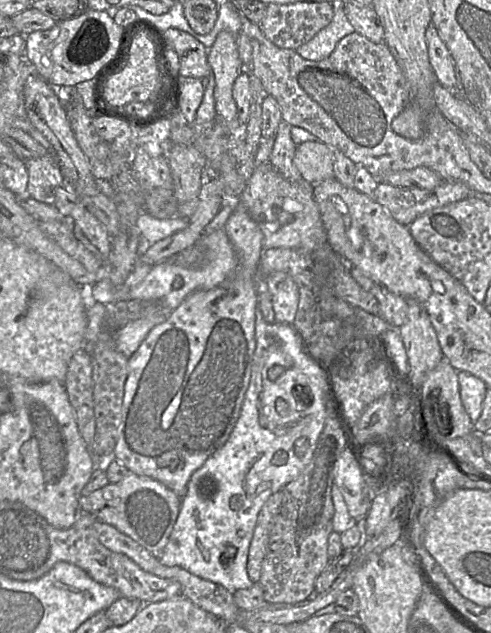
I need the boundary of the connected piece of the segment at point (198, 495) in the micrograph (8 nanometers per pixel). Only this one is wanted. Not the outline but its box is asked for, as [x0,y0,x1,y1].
[159,306,329,592]

